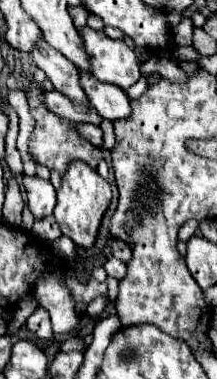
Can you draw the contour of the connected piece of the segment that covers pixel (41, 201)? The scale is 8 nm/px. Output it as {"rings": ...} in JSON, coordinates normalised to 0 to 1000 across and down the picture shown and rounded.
{"rings":[[[106,464],[106,491],[124,512],[124,544],[161,575],[207,575],[244,565],[253,549],[253,496],[226,475],[180,464]]]}

